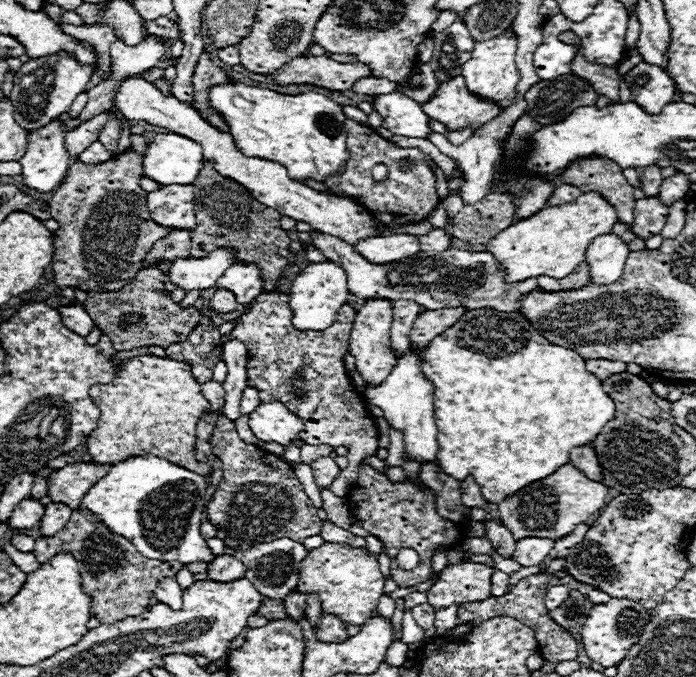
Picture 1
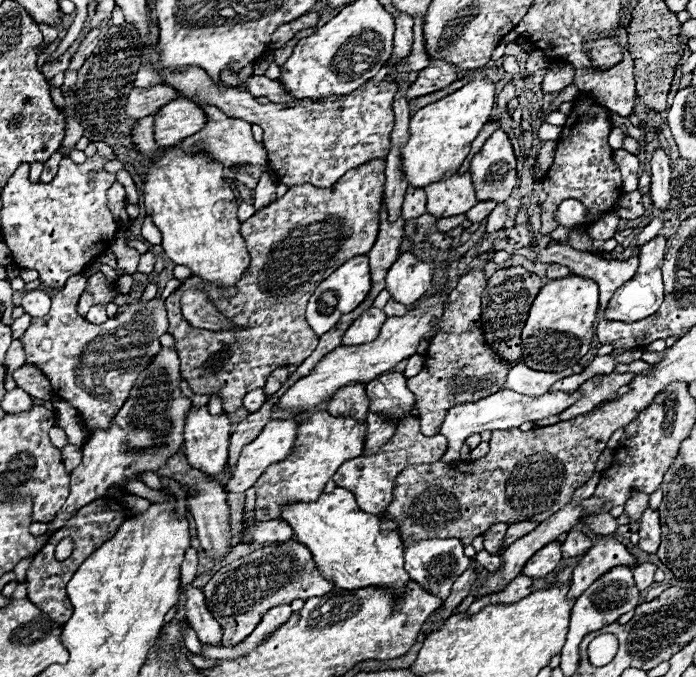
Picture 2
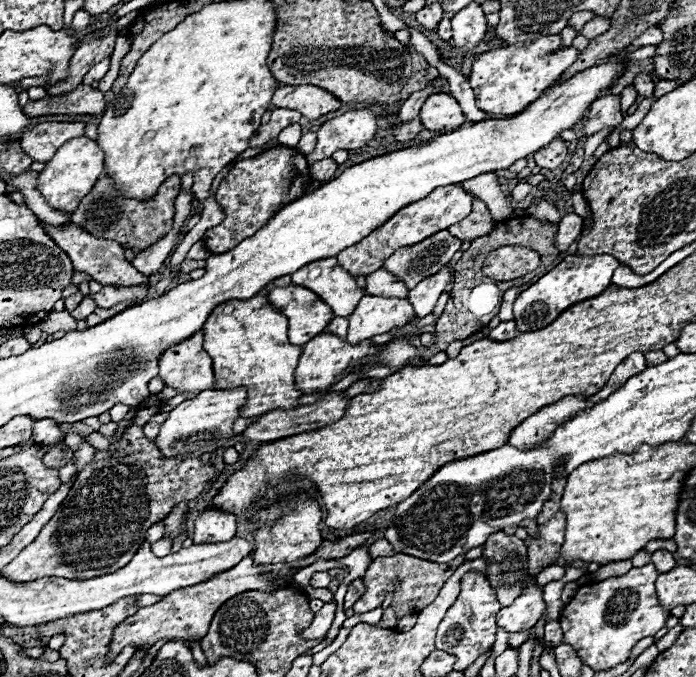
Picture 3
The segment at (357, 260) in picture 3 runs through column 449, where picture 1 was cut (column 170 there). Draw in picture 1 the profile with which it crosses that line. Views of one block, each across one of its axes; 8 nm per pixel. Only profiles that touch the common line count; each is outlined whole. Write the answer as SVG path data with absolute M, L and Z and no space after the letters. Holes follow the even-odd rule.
M172 184L146 194L150 218L166 228L192 230L196 226L192 184Z

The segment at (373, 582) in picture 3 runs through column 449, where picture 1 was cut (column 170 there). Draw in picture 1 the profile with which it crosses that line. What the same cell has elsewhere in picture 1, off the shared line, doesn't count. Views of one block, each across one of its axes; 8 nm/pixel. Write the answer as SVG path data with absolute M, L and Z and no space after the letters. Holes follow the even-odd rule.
M74 510L60 534L52 538L40 536L36 540L34 556L40 560L40 564L48 564L56 554L62 552L70 552L76 558L82 576L82 590L92 600L90 614L98 618L100 624L116 624L126 616L140 616L150 606L150 596L154 594L158 582L164 578L176 578L178 570L182 568L182 564L144 558L128 540L108 532L108 528L100 524L96 516L84 510Z

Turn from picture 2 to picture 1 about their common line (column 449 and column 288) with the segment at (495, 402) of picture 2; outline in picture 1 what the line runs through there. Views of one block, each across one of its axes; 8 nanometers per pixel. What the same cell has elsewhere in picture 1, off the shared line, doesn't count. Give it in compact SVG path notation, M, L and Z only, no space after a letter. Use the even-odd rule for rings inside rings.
M262 402L248 416L248 426L258 440L282 444L285 447L284 460L290 464L300 463L302 420L298 416L278 402Z

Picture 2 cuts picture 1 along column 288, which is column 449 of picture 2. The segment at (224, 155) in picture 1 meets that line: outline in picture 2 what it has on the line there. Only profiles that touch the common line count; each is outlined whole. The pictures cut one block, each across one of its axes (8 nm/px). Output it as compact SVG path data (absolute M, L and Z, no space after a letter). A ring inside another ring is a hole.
M452 174L446 180L426 186L428 214L436 218L450 218L466 214L474 204L478 204L470 174Z

